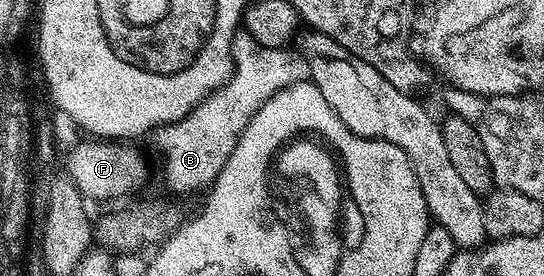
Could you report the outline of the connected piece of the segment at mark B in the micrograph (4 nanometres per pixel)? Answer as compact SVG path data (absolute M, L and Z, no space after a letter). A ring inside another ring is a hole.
M243 28L233 37L233 75L211 96L207 96L183 120L152 131L153 146L161 153L161 170L165 173L165 186L177 194L208 188L219 176L227 156L235 152L243 128L251 124L251 116L283 88L293 82L309 81L307 60L297 48L263 48Z

